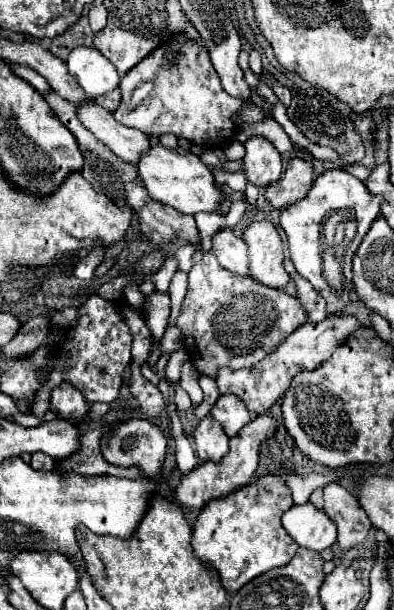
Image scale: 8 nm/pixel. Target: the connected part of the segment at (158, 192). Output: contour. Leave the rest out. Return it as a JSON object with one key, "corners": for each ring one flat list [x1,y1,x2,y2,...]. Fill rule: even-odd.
{"corners":[[161,144,153,146,141,158,139,174,141,174,141,180,151,198,155,198,161,204,167,204,183,214,195,216,197,212,219,212,223,202,227,200,223,190,217,188,217,182,211,176,209,168,199,160,199,156,195,156,191,150,185,150,185,148,167,150]]}

